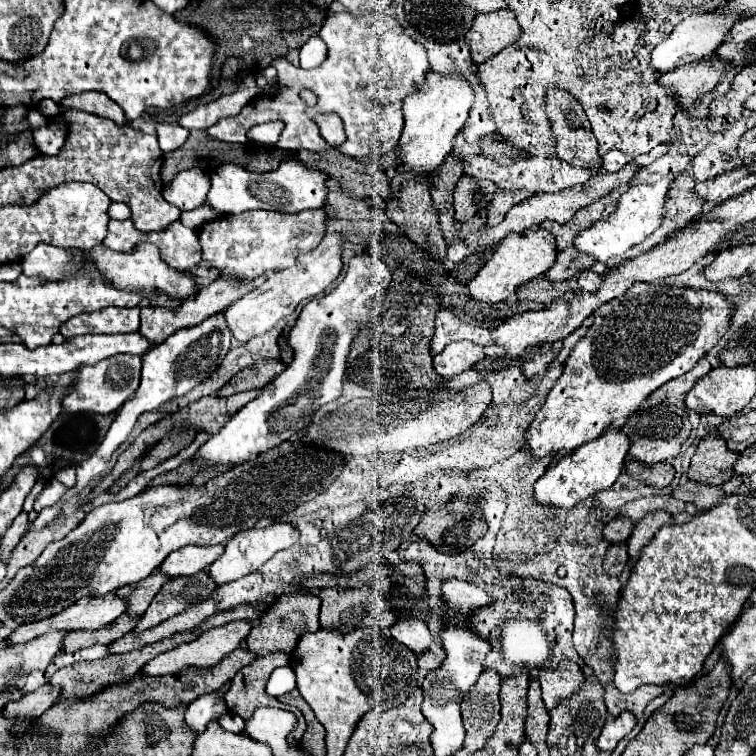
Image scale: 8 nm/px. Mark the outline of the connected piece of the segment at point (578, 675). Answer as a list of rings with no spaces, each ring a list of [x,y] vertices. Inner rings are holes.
[[[566,660],[560,662],[556,668],[542,668],[538,672],[538,682],[542,686],[546,710],[552,712],[562,700],[568,700],[582,688],[584,674],[576,662]]]

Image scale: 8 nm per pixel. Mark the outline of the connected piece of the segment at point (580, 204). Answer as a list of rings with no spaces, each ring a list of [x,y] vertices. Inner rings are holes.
[[[670,142],[658,144],[658,146],[652,148],[648,154],[642,154],[642,156],[634,158],[634,160],[632,160],[630,164],[626,164],[620,172],[598,172],[598,174],[594,174],[586,184],[572,186],[572,188],[566,188],[566,190],[560,190],[560,192],[552,192],[552,194],[550,194],[550,192],[534,194],[534,196],[528,198],[526,202],[522,202],[522,204],[514,206],[510,212],[506,212],[506,216],[504,216],[504,220],[502,220],[500,224],[496,224],[496,226],[492,226],[492,228],[484,226],[482,230],[476,230],[476,232],[472,232],[464,242],[466,242],[466,244],[474,244],[474,246],[486,246],[486,244],[492,244],[492,242],[500,242],[508,232],[522,232],[522,230],[526,230],[526,228],[538,226],[538,224],[544,222],[544,220],[556,220],[556,222],[560,222],[560,224],[562,224],[562,222],[568,222],[578,210],[582,210],[582,208],[588,206],[590,202],[596,202],[596,200],[608,196],[610,190],[618,188],[620,184],[628,184],[628,182],[638,174],[638,170],[640,170],[642,166],[648,166],[648,164],[652,164],[654,160],[658,160],[660,156],[664,156],[664,154],[670,150],[670,146],[672,146]],[[604,186],[606,186],[606,190],[604,190]]]

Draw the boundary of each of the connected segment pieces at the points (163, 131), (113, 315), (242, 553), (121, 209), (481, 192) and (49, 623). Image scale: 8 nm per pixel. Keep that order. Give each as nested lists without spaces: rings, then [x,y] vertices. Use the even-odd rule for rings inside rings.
[[[160,122],[156,126],[158,130],[158,142],[160,142],[160,148],[162,152],[170,152],[170,150],[176,150],[178,146],[182,146],[188,138],[188,130],[182,128],[180,124],[166,124],[166,122]]]
[[[110,306],[94,314],[78,314],[62,324],[62,334],[68,338],[78,334],[128,334],[140,326],[140,308]]]
[[[282,522],[270,524],[262,530],[244,530],[242,534],[236,534],[232,540],[228,540],[228,544],[224,548],[224,554],[210,566],[208,574],[218,586],[222,586],[226,582],[234,582],[234,580],[258,570],[278,550],[284,550],[284,548],[292,546],[298,540],[298,536],[300,536],[300,532],[292,524],[282,524]]]
[[[112,202],[110,208],[108,208],[108,216],[110,216],[110,218],[118,218],[118,220],[130,218],[130,210],[128,210],[128,206],[122,204],[122,202]]]
[[[462,176],[454,192],[454,210],[456,220],[466,222],[474,214],[484,212],[496,192],[496,184],[490,180],[478,180],[474,176]]]
[[[104,594],[104,598],[82,598],[82,602],[74,602],[74,606],[68,606],[66,610],[50,618],[18,626],[6,638],[6,646],[30,642],[54,630],[64,630],[64,632],[98,630],[114,622],[120,614],[124,614],[124,610],[126,610],[126,604],[116,594]]]

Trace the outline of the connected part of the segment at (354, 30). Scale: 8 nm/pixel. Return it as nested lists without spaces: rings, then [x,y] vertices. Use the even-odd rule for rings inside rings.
[[[382,6],[380,10],[372,12],[362,18],[354,18],[352,14],[346,12],[330,12],[324,28],[322,28],[322,38],[328,46],[328,56],[324,60],[324,64],[320,64],[316,70],[302,70],[300,66],[294,66],[288,58],[274,58],[272,60],[272,68],[276,68],[276,78],[280,84],[280,92],[276,96],[256,96],[250,104],[246,104],[242,108],[242,112],[234,118],[222,118],[222,122],[216,122],[216,126],[210,126],[206,132],[208,136],[222,136],[216,140],[224,140],[224,142],[240,142],[246,144],[248,138],[248,130],[256,124],[262,122],[272,122],[272,120],[280,120],[284,122],[284,130],[278,138],[278,148],[284,150],[310,150],[310,152],[322,152],[322,150],[338,150],[340,154],[346,154],[350,158],[364,158],[364,156],[382,156],[386,152],[390,152],[400,138],[402,132],[402,102],[406,96],[414,94],[418,90],[418,84],[422,84],[426,80],[426,70],[430,70],[430,62],[426,56],[426,50],[414,42],[412,38],[408,38],[404,34],[404,30],[400,28],[400,24],[388,16],[383,14]],[[302,88],[314,88],[316,96],[318,96],[318,106],[310,108],[306,106],[298,94]],[[328,112],[336,112],[342,122],[344,122],[344,132],[346,132],[346,142],[340,146],[330,146],[320,130],[318,124],[314,122],[314,118],[318,114],[328,114]]]

